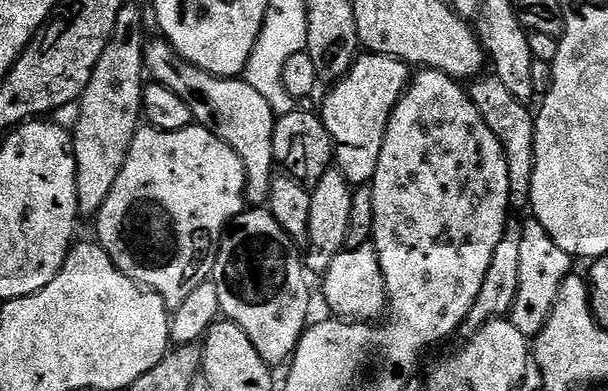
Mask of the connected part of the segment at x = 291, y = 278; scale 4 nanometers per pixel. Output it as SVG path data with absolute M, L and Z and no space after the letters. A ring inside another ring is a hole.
M252 206L240 212L228 225L224 237L220 240L220 249L216 252L216 265L211 279L218 286L218 302L220 311L233 324L237 324L254 342L254 350L262 354L262 358L270 366L287 365L292 359L298 342L309 327L308 307L312 300L308 297L308 279L310 273L302 259L297 241L292 240L282 226L268 213L267 207Z

